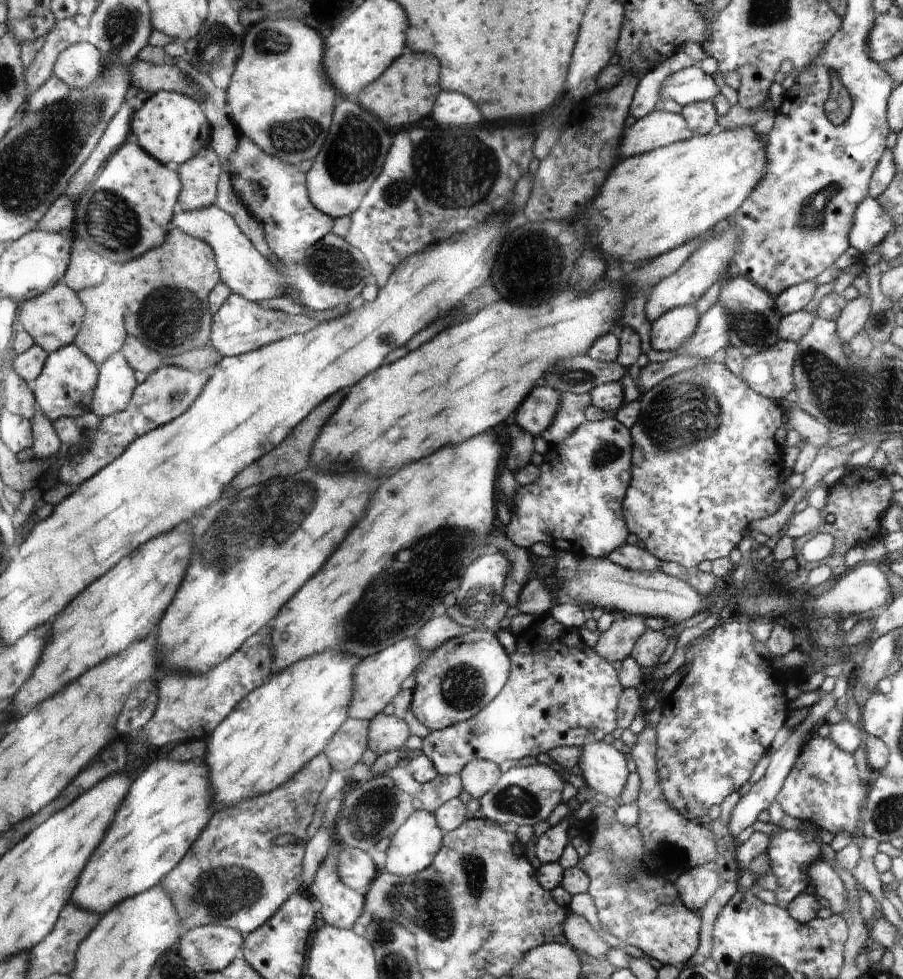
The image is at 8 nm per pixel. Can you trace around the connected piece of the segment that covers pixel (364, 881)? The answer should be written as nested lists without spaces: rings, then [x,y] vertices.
[[[344,848],[340,852],[340,876],[344,876],[344,884],[356,892],[368,892],[370,882],[376,876],[376,864],[370,860],[370,856],[356,848]]]

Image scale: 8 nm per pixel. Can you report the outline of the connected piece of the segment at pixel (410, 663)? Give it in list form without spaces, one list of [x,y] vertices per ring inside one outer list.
[[[414,637],[400,640],[399,643],[385,648],[372,656],[360,660],[354,672],[354,691],[352,691],[351,704],[348,707],[347,716],[354,720],[371,721],[376,714],[394,700],[394,696],[400,692],[402,682],[418,669],[422,662],[422,650]]]

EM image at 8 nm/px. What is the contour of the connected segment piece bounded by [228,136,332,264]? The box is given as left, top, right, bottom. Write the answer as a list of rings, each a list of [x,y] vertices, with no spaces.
[[[239,136],[238,140],[228,166],[235,194],[248,214],[260,220],[264,238],[279,260],[284,260],[284,264],[302,260],[306,248],[332,230],[332,218],[312,206],[306,192],[307,180],[298,167],[282,164],[248,138]]]

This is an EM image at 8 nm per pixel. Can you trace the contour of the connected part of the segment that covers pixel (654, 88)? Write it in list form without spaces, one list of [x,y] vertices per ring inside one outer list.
[[[669,64],[648,73],[639,82],[631,107],[632,117],[638,121],[656,110],[661,98],[661,85],[669,73]]]

